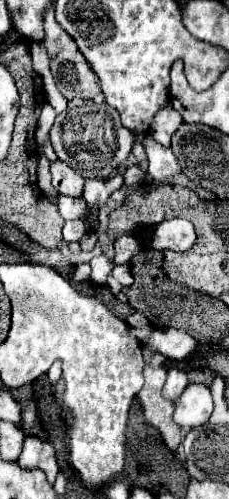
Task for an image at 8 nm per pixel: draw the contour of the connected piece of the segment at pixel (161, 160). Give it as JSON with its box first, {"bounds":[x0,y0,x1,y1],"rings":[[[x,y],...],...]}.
{"bounds":[142,135,182,181],"rings":[[[148,135],[144,137],[142,145],[144,145],[144,151],[148,155],[148,177],[150,179],[162,181],[166,177],[174,177],[174,175],[182,173],[182,169],[178,165],[178,159],[174,159],[172,149],[162,147],[160,143],[156,143]]]}

